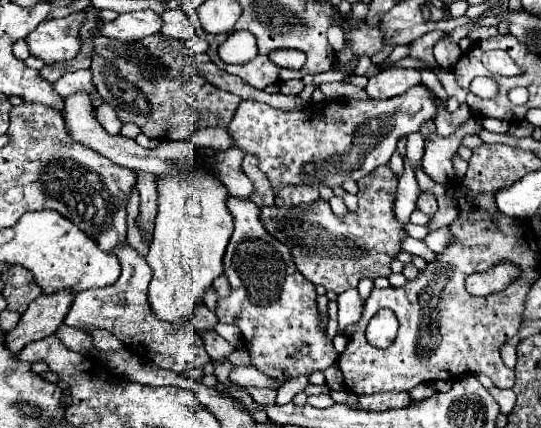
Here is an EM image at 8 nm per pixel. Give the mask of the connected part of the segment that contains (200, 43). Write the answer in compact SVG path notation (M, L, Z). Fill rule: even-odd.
M193 36L191 40L187 40L187 42L185 42L185 46L191 50L191 56L203 54L203 52L209 48L207 40L205 40L205 38L199 38L199 36Z

